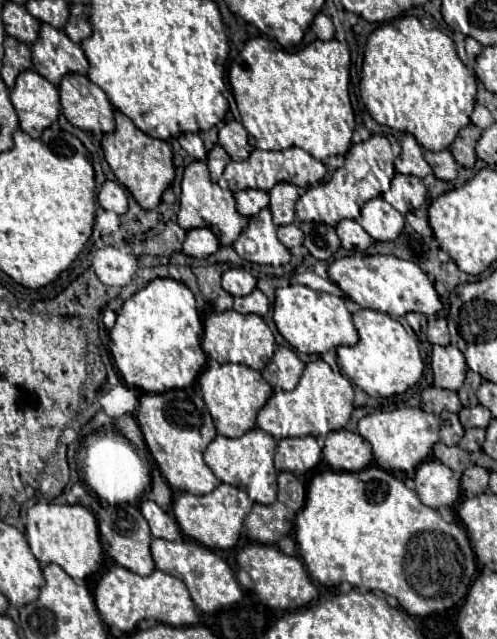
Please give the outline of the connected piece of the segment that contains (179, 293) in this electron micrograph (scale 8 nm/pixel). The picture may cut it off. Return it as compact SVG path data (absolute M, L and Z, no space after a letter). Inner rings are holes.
M154 279L128 301L124 301L118 311L116 325L110 329L110 353L124 383L128 387L136 387L144 393L162 393L170 389L184 389L194 383L200 369L206 363L206 353L200 345L202 321L196 311L196 299L192 291L174 279Z

